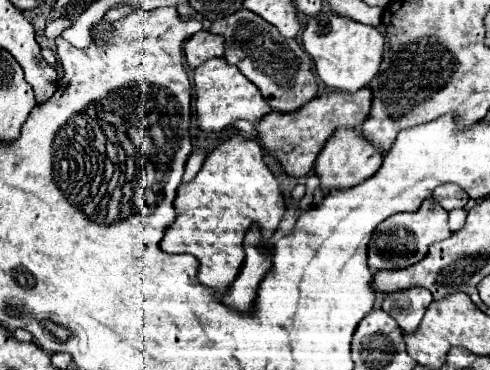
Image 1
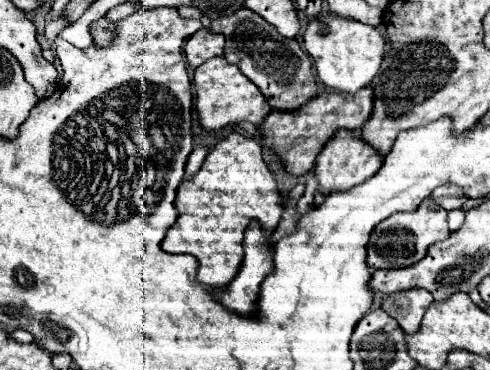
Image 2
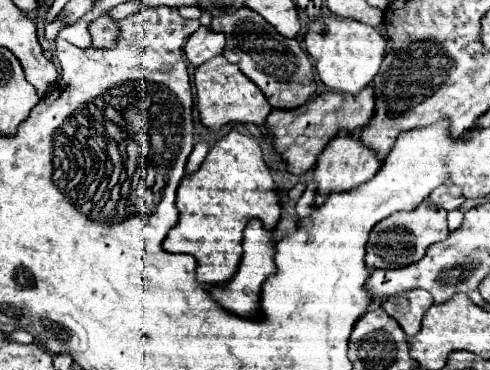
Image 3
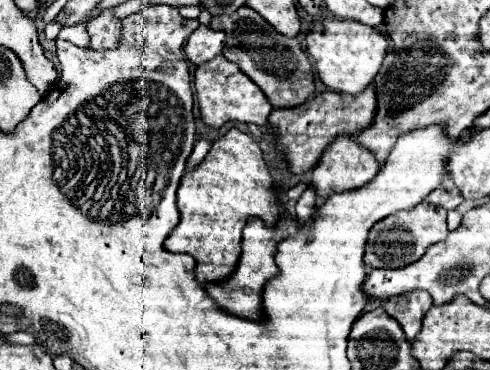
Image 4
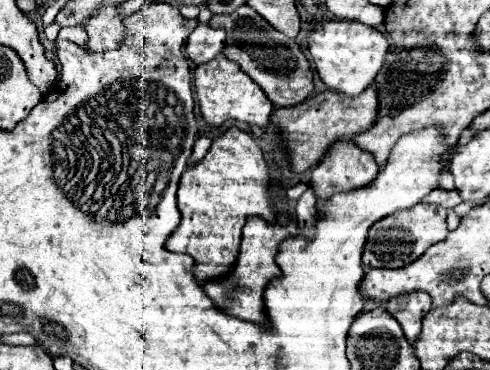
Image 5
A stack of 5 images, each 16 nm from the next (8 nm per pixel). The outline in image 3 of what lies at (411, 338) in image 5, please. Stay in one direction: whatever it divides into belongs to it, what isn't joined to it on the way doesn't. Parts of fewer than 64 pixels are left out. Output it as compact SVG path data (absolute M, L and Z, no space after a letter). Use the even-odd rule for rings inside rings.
M426 290L402 292L400 296L390 296L388 300L384 300L384 310L402 326L408 338L420 332L420 322L430 306L432 296Z

